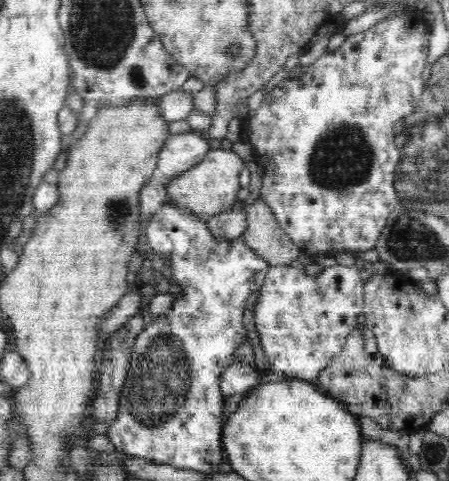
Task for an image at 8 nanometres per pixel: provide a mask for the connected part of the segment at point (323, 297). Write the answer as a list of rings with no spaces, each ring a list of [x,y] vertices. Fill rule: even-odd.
[[[333,262],[317,277],[309,277],[292,266],[270,266],[254,311],[259,342],[270,367],[283,371],[287,377],[315,382],[319,373],[331,363],[331,357],[341,353],[349,333],[359,327],[357,317],[364,314],[364,282],[355,265],[347,267]]]

